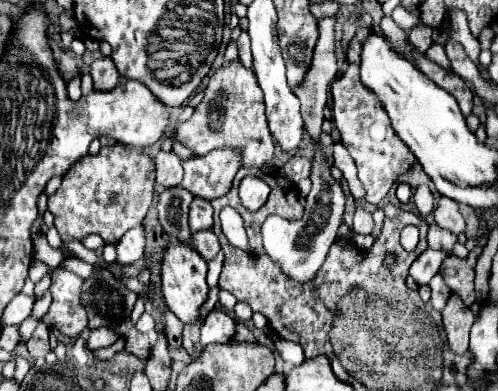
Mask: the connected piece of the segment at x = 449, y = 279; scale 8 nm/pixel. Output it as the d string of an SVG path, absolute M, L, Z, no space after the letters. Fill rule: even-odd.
M476 247L474 251L468 253L466 259L448 257L442 263L442 269L440 269L440 273L442 273L446 285L450 287L450 291L458 293L468 307L476 301L476 293L474 293L474 265L476 265L476 259L480 257L480 253L482 253L482 247Z

